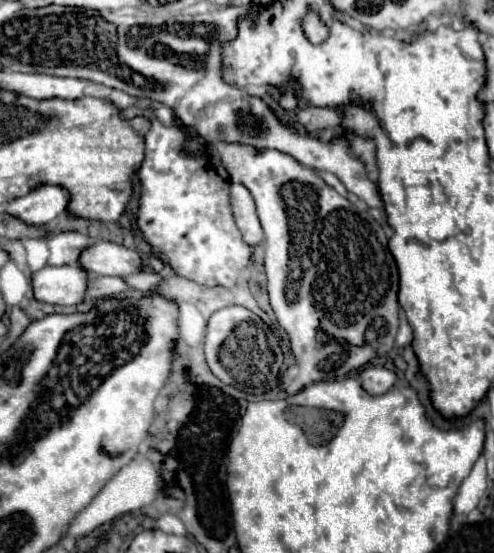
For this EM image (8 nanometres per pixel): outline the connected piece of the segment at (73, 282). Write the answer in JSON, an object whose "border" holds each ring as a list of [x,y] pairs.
{"border":[[[76,264],[44,266],[32,274],[34,298],[46,304],[72,306],[84,300],[88,274]]]}

